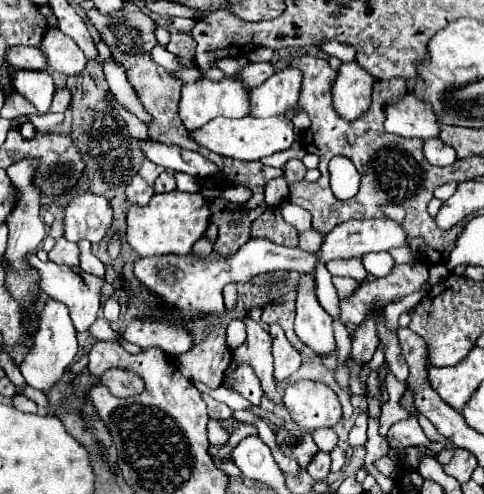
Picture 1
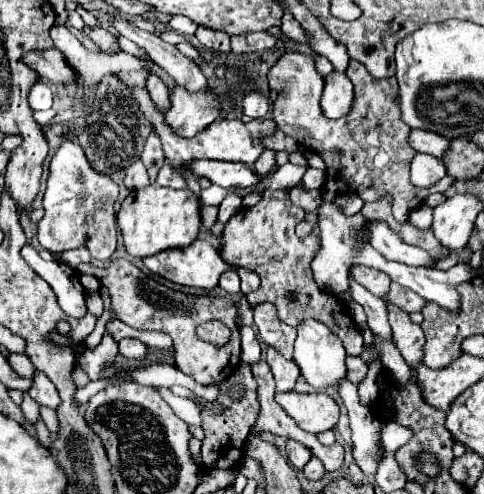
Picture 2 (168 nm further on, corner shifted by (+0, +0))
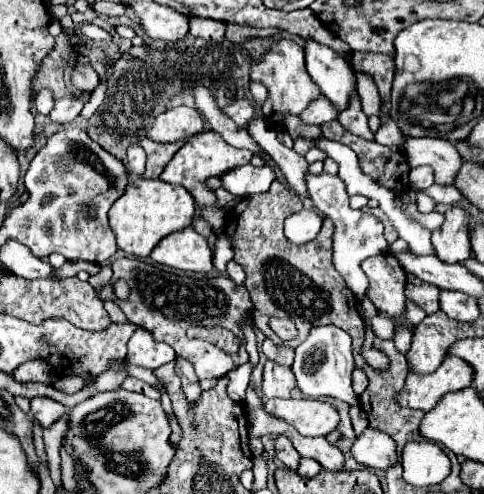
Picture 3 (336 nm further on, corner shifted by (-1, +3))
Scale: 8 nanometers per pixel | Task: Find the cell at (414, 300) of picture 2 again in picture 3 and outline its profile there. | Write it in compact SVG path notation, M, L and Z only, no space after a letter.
M406 285L406 297L414 299L418 307L422 307L428 315L436 313L440 309L440 289L434 285Z

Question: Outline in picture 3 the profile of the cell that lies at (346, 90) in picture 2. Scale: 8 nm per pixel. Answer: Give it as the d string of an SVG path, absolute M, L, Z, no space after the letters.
M318 97L316 101L312 101L304 113L300 113L302 123L306 125L324 125L328 121L334 121L338 117L338 111L334 109L334 105L330 105L330 101L326 101L326 97Z

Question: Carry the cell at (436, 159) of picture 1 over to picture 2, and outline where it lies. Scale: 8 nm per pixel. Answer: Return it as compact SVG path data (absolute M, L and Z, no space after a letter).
M419 152L411 162L411 182L419 188L429 188L445 176L445 162Z

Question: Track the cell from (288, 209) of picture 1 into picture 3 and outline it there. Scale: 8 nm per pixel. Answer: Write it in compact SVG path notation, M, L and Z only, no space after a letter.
M302 209L284 221L284 233L292 243L302 245L318 235L320 225L322 225L322 217L316 211Z

